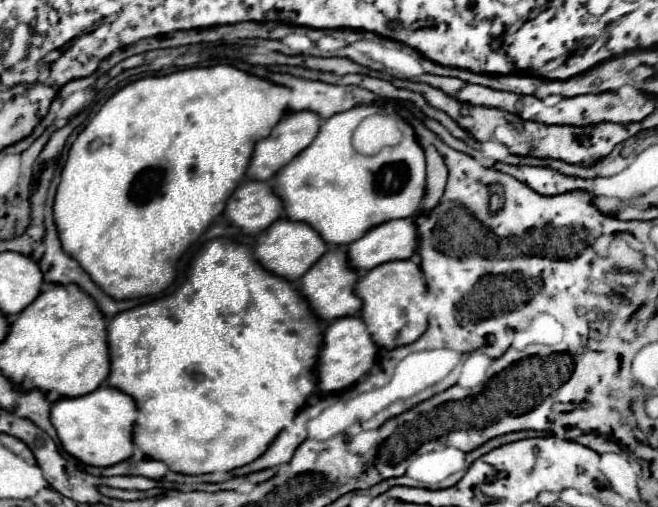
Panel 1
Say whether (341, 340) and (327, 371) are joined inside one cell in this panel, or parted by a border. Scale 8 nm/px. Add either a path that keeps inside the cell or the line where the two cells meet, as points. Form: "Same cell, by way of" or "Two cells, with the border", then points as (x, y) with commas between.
Same cell, by way of (341, 366)

